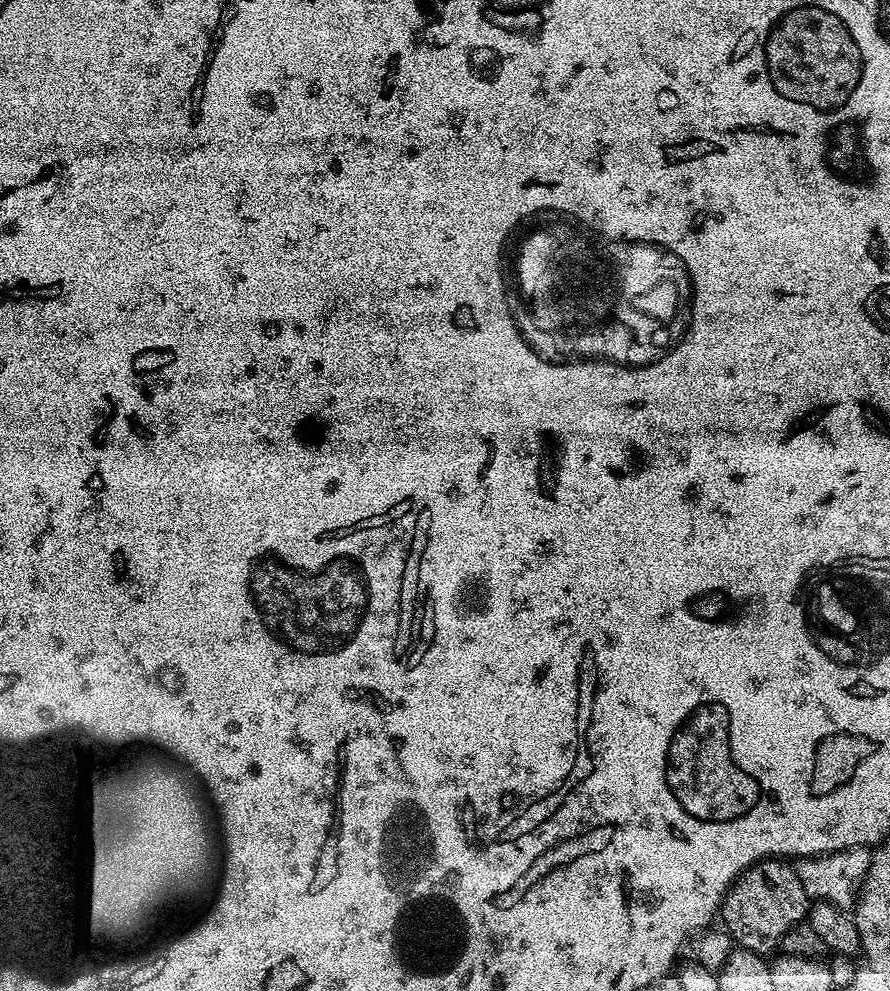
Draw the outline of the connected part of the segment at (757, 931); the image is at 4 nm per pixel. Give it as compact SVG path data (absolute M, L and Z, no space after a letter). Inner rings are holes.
M769 858L759 860L736 879L724 895L718 916L721 921L724 919L723 927L727 935L735 943L737 940L740 943L737 945L743 951L769 954L768 952L777 951L775 948L779 946L780 939L795 924L805 923L809 911L810 897L806 894L795 867L787 859Z

